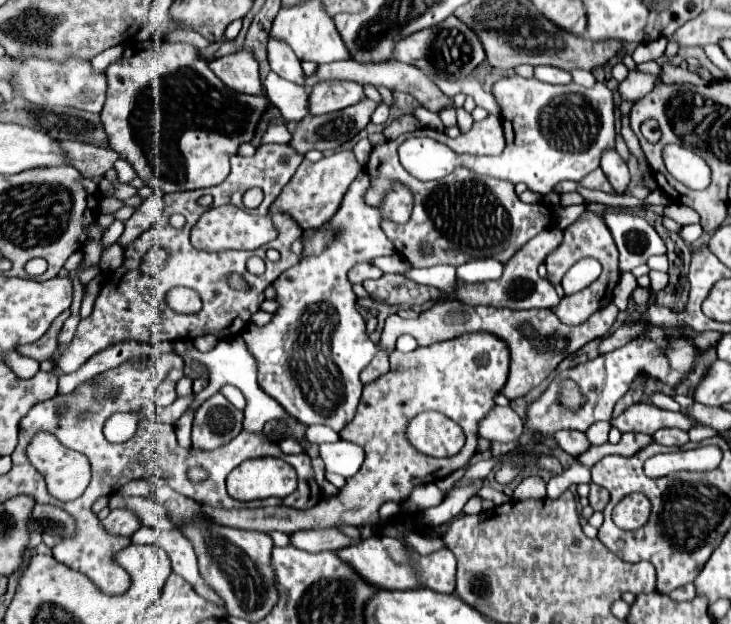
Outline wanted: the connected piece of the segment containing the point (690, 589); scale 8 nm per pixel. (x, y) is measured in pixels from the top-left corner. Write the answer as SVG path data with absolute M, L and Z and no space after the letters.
M686 584L686 586L682 586L682 588L678 588L678 590L674 590L672 594L670 594L670 598L672 600L678 600L678 602L682 602L682 600L692 600L696 596L696 586L694 584Z

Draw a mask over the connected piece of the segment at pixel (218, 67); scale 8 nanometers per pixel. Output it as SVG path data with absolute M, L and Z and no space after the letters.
M238 48L238 52L232 52L228 56L216 58L210 62L210 68L214 74L236 92L244 94L260 94L260 72L258 72L258 60L254 58L254 52L250 48Z

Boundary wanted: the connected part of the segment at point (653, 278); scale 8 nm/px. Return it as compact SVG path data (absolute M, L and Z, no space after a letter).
M650 270L650 288L652 292L656 290L662 290L666 284L668 284L668 274L666 272L658 272L658 270Z

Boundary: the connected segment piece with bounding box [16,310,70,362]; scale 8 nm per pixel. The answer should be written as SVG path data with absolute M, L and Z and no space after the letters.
M70 310L62 312L62 316L58 316L58 320L54 320L54 324L50 324L50 328L46 330L46 336L42 336L40 340L36 340L34 344L18 346L16 350L18 350L20 354L24 354L24 356L30 356L30 358L38 360L38 362L48 360L48 358L54 354L56 346L58 346L58 332L60 332L60 328L62 328L62 324L64 324L64 320L66 320L68 316L70 316Z

